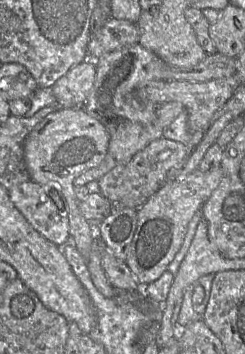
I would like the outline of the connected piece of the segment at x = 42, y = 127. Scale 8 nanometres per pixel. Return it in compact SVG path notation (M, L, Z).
M76 107L57 109L48 114L32 129L23 145L30 180L55 190L55 194L60 194L60 199L66 201L70 239L86 261L98 239L97 227L80 212L80 201L74 192L74 179L85 170L101 163L107 153L108 142L109 135L103 124L83 107Z

